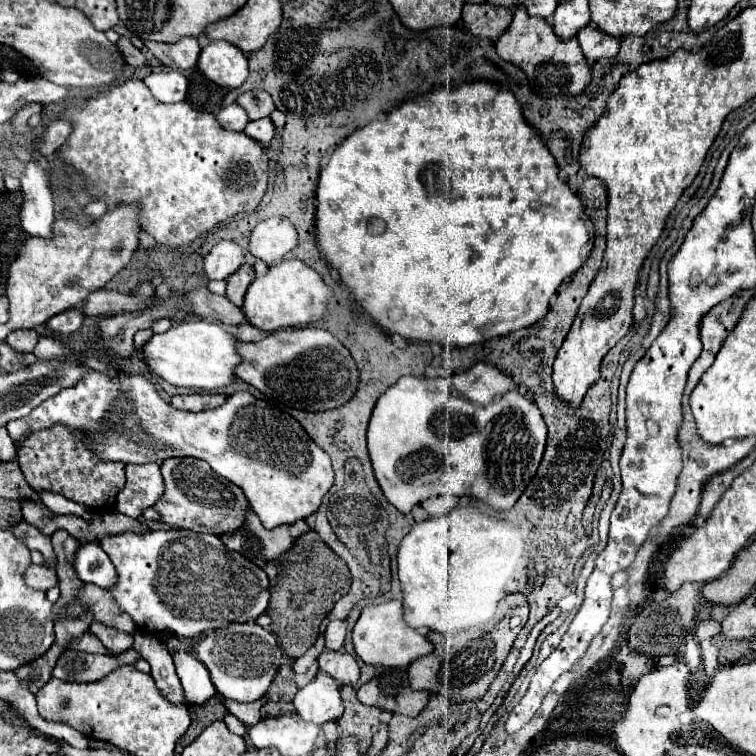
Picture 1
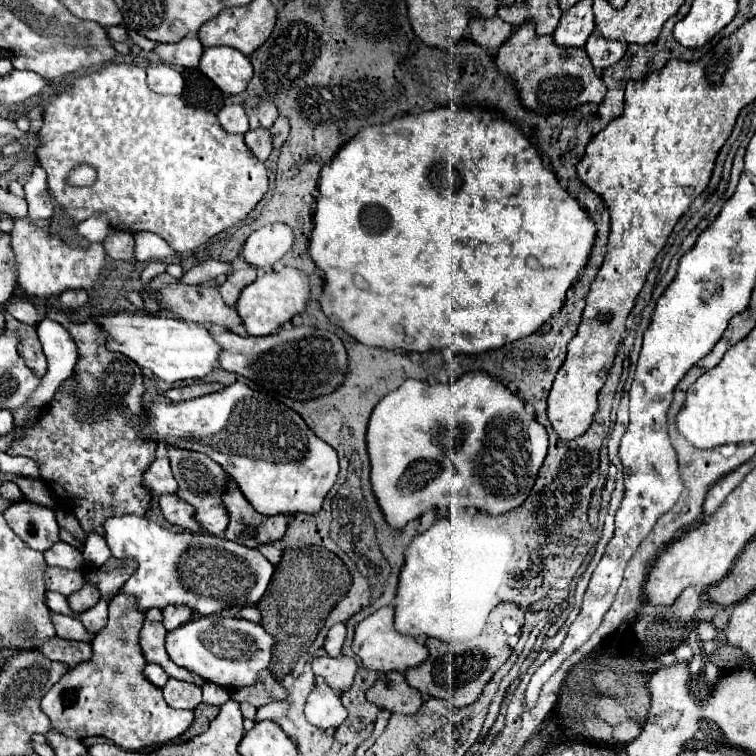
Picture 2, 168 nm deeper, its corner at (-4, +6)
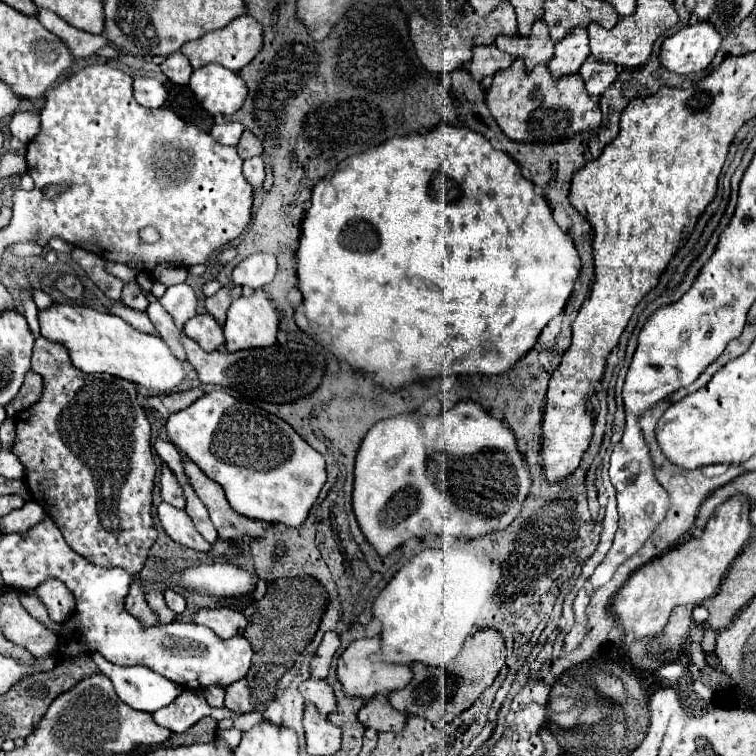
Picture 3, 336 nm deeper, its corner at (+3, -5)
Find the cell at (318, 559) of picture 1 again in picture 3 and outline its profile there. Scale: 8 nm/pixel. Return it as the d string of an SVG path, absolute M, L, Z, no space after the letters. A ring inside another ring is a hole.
M295 577L295 579L277 579L269 585L269 591L263 599L253 601L243 609L247 619L247 627L243 631L245 639L249 639L253 647L253 667L245 677L253 695L253 703L265 705L275 699L277 681L283 677L287 669L293 667L295 659L309 645L311 637L319 627L317 605L325 607L327 593L325 589L311 577Z

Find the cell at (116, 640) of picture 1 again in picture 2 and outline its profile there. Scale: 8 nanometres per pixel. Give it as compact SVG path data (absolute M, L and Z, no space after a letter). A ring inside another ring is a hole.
M116 594L108 606L108 622L92 640L94 658L90 662L82 662L76 668L70 668L42 698L42 710L52 720L52 726L62 734L72 738L86 736L106 736L120 748L146 748L146 746L162 746L174 738L178 738L194 720L194 712L168 708L162 690L154 684L148 684L144 676L144 656L138 644L138 634L144 622L144 614L136 608L134 600L126 594Z

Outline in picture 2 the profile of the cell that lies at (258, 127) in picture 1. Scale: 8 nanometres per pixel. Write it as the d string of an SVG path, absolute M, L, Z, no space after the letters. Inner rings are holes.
M256 128L256 130L248 130L244 134L244 140L248 144L248 148L252 150L252 154L258 158L258 160L266 160L272 152L272 134L270 130L266 128Z

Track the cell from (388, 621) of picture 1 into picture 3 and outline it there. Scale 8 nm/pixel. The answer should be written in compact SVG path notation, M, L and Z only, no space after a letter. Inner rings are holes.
M371 637L371 639L357 639L353 641L345 651L343 655L339 657L339 667L337 667L337 679L341 681L343 685L343 691L345 695L349 697L373 697L373 695L387 695L391 691L397 691L405 685L409 685L413 673L409 667L403 667L403 665L387 665L385 663L375 663L371 661L371 655L375 651L379 651L381 647L381 639L379 637Z

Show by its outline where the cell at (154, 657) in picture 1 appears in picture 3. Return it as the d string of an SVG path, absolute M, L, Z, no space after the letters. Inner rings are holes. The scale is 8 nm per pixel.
M185 689L173 703L167 707L161 707L159 711L151 713L153 721L161 727L171 729L173 733L183 733L191 725L195 725L201 717L210 716L217 721L230 718L235 719L238 713L225 708L212 708L205 703L203 691L191 691Z

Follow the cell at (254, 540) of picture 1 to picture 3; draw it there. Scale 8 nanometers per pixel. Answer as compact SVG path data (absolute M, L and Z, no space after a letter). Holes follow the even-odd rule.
M183 455L183 467L185 467L185 475L191 487L197 491L199 499L207 507L211 521L215 529L219 531L221 539L237 541L243 537L261 537L263 535L265 531L263 523L243 517L237 511L233 511L223 489L215 481L211 481L205 473L201 473L201 469L197 469L195 463L185 455Z

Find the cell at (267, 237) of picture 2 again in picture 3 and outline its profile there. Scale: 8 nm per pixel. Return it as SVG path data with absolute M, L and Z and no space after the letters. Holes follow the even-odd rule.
M257 253L241 261L231 275L233 285L241 287L251 287L251 289L261 289L267 283L273 281L277 271L277 261L275 255L271 253Z

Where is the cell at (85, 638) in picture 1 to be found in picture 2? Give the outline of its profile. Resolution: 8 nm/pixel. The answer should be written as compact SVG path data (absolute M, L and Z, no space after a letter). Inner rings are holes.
M54 612L52 622L54 622L56 634L58 634L60 638L78 640L78 642L90 642L90 640L94 638L94 634L88 632L76 616L64 616L64 614L56 614L56 612Z

